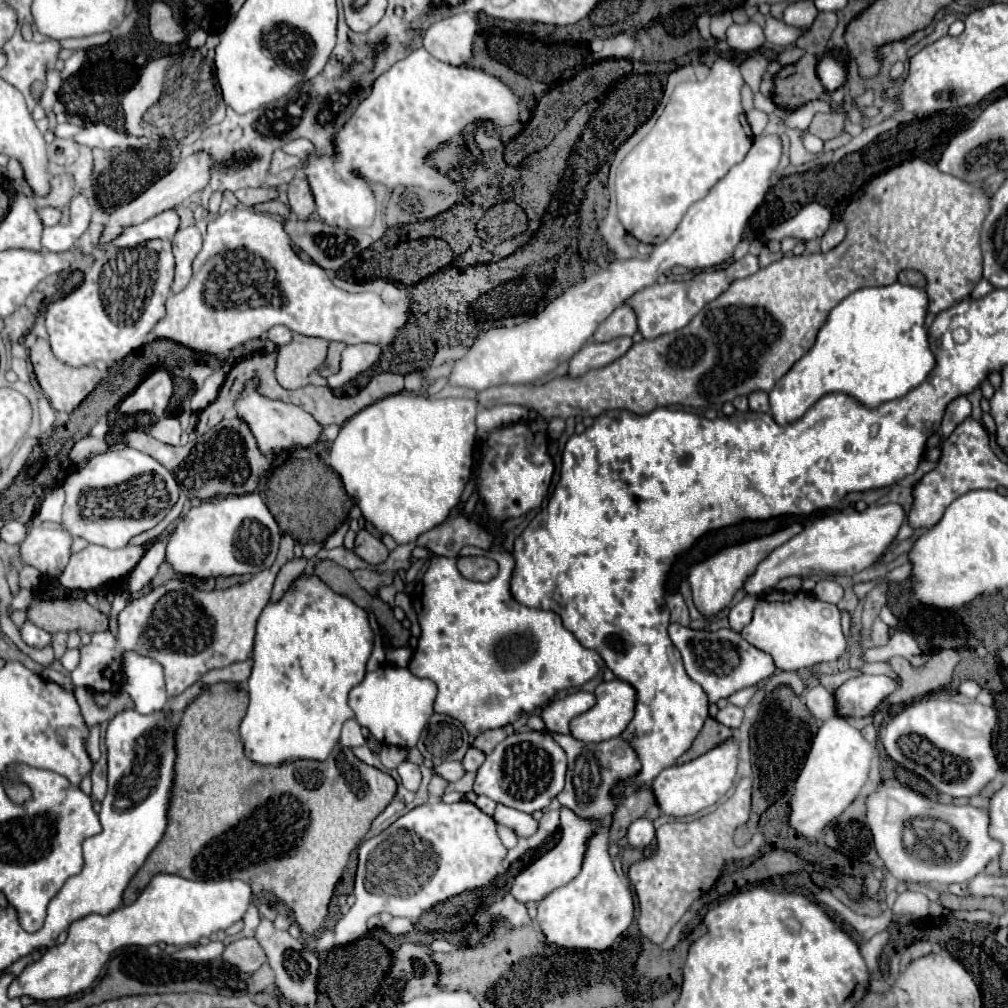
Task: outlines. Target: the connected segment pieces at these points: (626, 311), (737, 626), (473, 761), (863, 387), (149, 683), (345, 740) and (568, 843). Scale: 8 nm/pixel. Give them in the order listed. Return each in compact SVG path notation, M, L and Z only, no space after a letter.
M622 305L622 307L614 309L612 315L604 323L598 325L598 329L594 333L594 341L604 343L604 341L612 341L622 335L632 337L636 331L638 331L638 327L636 327L634 311L630 311L630 307L626 307L626 305Z
M746 595L740 603L736 603L732 609L730 609L730 627L734 631L742 631L750 621L752 621L752 611L758 603L758 597L756 595Z
M470 747L468 753L466 753L466 757L462 759L462 763L464 763L466 771L478 771L478 767L484 763L484 759L486 759L486 755L482 751Z
M896 281L896 283L892 283L892 285L884 285L884 287L864 287L864 289L858 289L858 291L850 293L846 299L842 299L842 301L830 311L826 323L824 323L822 329L818 331L818 337L816 337L816 343L812 345L812 349L810 349L804 357L800 357L800 359L792 365L792 369L776 383L774 389L770 391L770 413L772 413L774 421L776 421L778 425L788 425L788 423L792 423L792 421L798 421L820 397L824 397L824 395L828 395L828 393L846 393L846 395L850 395L852 399L856 399L860 405L864 405L864 407L868 407L868 409L874 409L874 407L878 407L878 405L882 405L882 403L900 399L900 397L904 397L908 391L916 389L916 387L928 377L928 373L930 373L930 371L934 369L934 365L936 365L934 353L932 353L930 343L928 343L928 331L926 331L926 325L924 325L926 315L928 315L928 295L926 295L926 289L922 289L922 287L902 285L902 283Z
M126 651L122 657L122 689L132 697L136 711L146 715L160 711L168 703L162 665L138 651Z
M350 719L350 721L344 723L340 743L342 743L344 747L350 747L350 749L352 749L352 747L360 747L360 745L366 743L366 739L364 739L364 735L362 735L362 729L360 729L360 725L356 723L356 719Z
M566 809L560 811L560 817L562 817L562 839L558 841L558 845L554 849L550 849L548 853L544 853L538 861L534 861L530 867L526 867L514 879L510 895L518 903L526 905L526 903L532 903L532 901L542 901L554 889L570 883L582 867L582 855L586 853L586 839L590 839L590 835L594 833L598 823L586 823L584 819L576 819L576 815L572 811L566 811Z

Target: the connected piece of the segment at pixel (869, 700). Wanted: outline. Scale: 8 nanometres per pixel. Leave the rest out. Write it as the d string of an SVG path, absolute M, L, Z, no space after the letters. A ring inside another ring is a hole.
M886 675L852 677L834 693L836 713L838 717L868 717L892 691L896 691L896 683Z

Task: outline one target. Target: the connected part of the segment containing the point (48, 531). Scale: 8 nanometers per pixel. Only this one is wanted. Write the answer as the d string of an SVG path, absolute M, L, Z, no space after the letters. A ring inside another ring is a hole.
M46 521L28 531L28 537L20 545L20 557L42 575L58 577L72 555L70 547L72 535L60 523Z

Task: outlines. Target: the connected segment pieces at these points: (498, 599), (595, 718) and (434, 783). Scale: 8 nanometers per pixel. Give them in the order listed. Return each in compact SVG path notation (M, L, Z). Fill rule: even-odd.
M432 555L430 567L418 583L414 599L422 635L408 669L416 677L426 677L438 685L434 711L452 715L470 735L480 735L482 731L498 729L514 723L522 715L530 715L544 707L554 693L588 683L604 667L602 657L586 649L568 629L564 629L556 613L520 605L510 593L510 573L506 571L500 571L486 583L468 581L458 571L456 559ZM492 697L498 699L498 705L490 705Z
M612 679L612 681L602 681L598 687L596 687L596 705L578 715L574 721L572 721L572 735L576 739L582 739L586 743L594 743L594 741L606 741L606 739L612 739L612 737L618 737L622 735L622 731L628 727L628 723L632 721L634 717L634 709L636 709L636 691L630 683L626 681L620 681L620 679Z
M434 775L434 777L432 777L432 781L430 781L430 785L428 785L430 797L432 797L432 799L438 799L438 797L444 793L446 785L448 785L448 781L446 781L444 777L440 777L440 775Z

